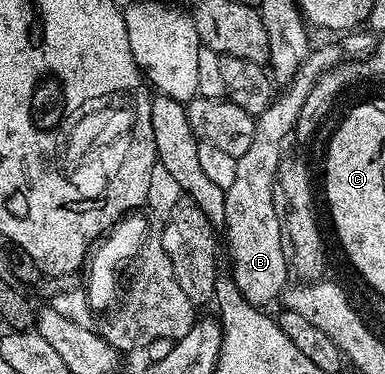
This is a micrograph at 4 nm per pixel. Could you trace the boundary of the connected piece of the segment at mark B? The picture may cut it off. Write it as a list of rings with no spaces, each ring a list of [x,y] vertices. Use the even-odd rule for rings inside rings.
[[[329,44],[325,50],[314,49],[295,72],[295,76],[284,87],[285,90],[274,97],[273,103],[264,110],[262,114],[256,115],[255,136],[247,152],[236,158],[235,164],[235,188],[225,192],[225,224],[223,227],[223,242],[229,245],[229,258],[233,261],[231,273],[237,288],[245,295],[245,299],[252,306],[258,308],[268,307],[268,302],[273,302],[282,297],[287,289],[287,283],[291,278],[291,262],[287,257],[287,242],[283,237],[283,218],[275,212],[274,189],[277,185],[277,166],[281,163],[285,150],[285,137],[289,138],[296,126],[296,118],[299,116],[300,108],[304,100],[310,95],[311,88],[319,80],[325,70],[330,70],[344,59],[342,50],[335,44]]]

